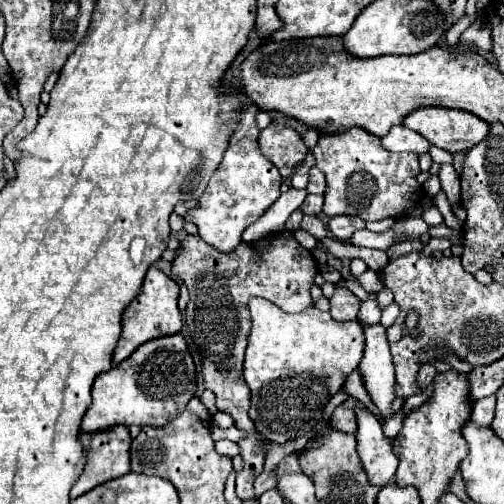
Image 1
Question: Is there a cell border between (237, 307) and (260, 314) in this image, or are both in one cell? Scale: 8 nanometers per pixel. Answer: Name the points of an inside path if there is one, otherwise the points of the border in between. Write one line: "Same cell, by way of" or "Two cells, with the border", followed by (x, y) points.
Two cells, with the border (251, 393), (244, 378), (244, 356), (252, 327), (248, 300), (251, 297), (267, 299), (286, 313), (300, 313), (314, 306)

